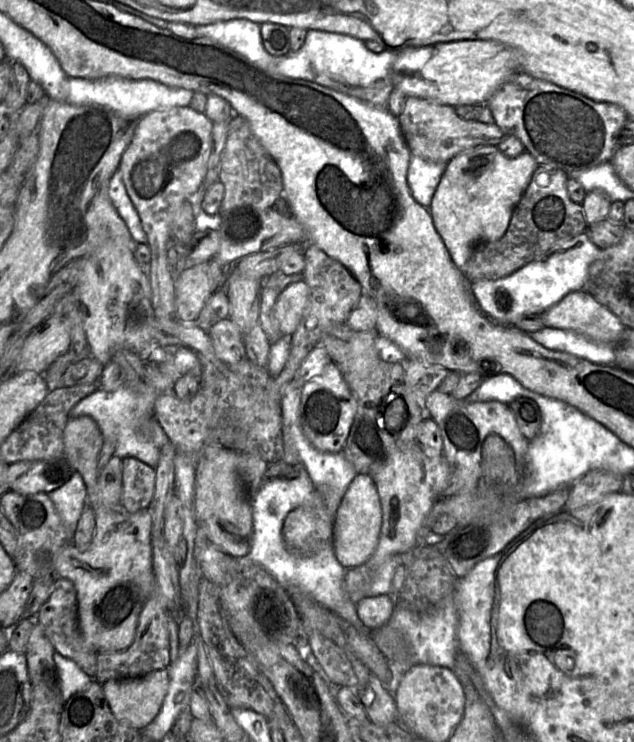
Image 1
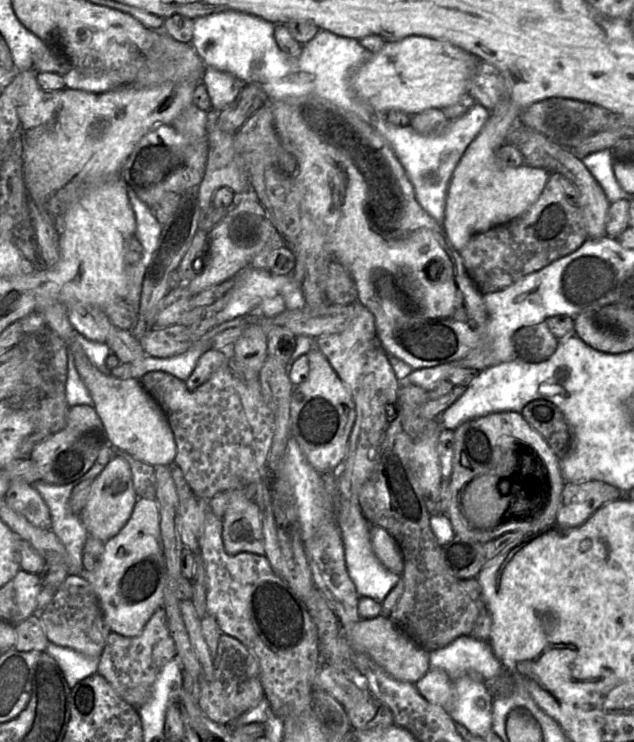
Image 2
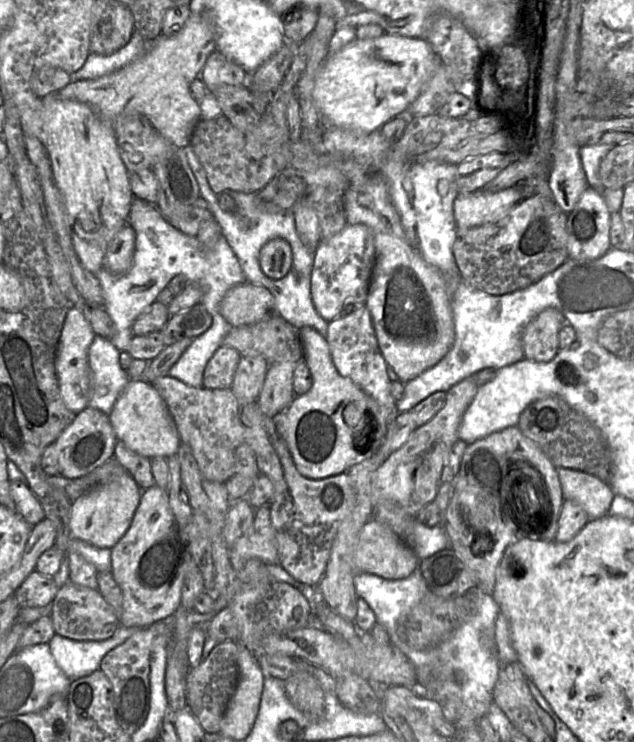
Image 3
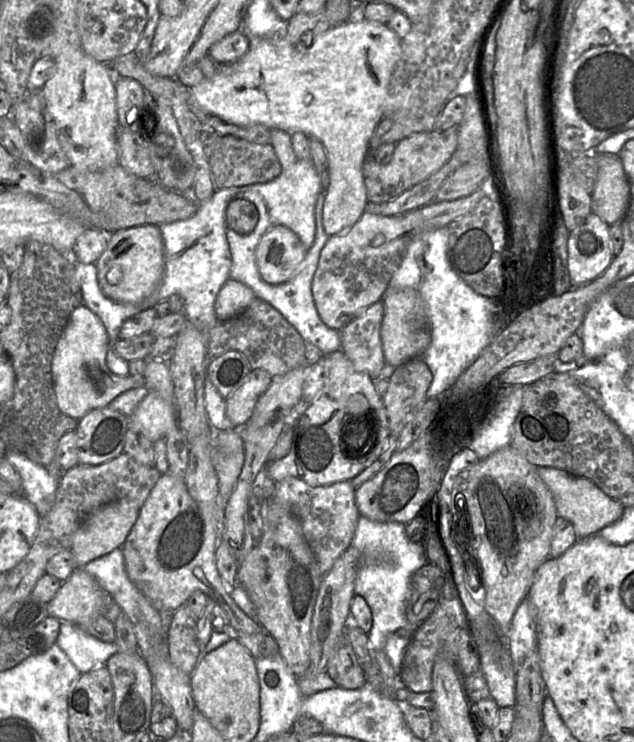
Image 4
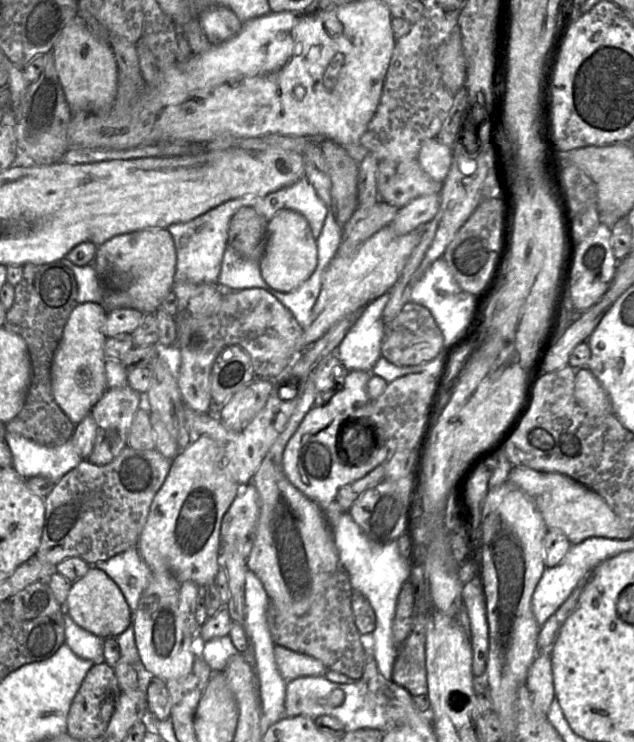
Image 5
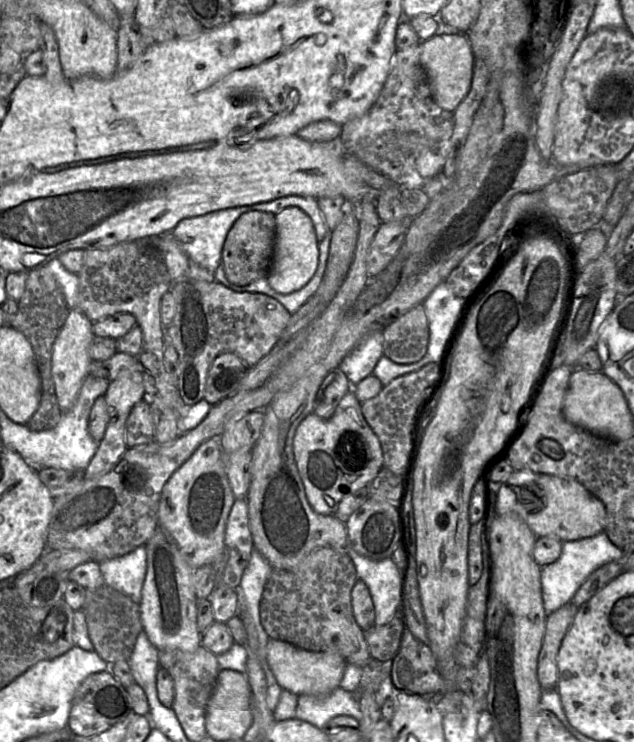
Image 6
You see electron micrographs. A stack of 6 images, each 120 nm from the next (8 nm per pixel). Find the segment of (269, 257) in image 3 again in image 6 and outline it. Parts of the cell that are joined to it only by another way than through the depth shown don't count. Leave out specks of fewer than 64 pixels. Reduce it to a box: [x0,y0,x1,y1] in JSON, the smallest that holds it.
[266,207,319,294]

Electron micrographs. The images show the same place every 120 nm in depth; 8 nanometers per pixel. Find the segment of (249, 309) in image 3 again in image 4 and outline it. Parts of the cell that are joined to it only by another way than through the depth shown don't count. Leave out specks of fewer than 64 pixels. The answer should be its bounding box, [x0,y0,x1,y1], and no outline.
[215,278,256,321]

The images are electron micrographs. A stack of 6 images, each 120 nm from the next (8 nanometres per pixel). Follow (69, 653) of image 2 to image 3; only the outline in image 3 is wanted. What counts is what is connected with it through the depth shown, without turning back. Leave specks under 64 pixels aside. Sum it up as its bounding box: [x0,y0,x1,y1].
[49,626,140,682]

